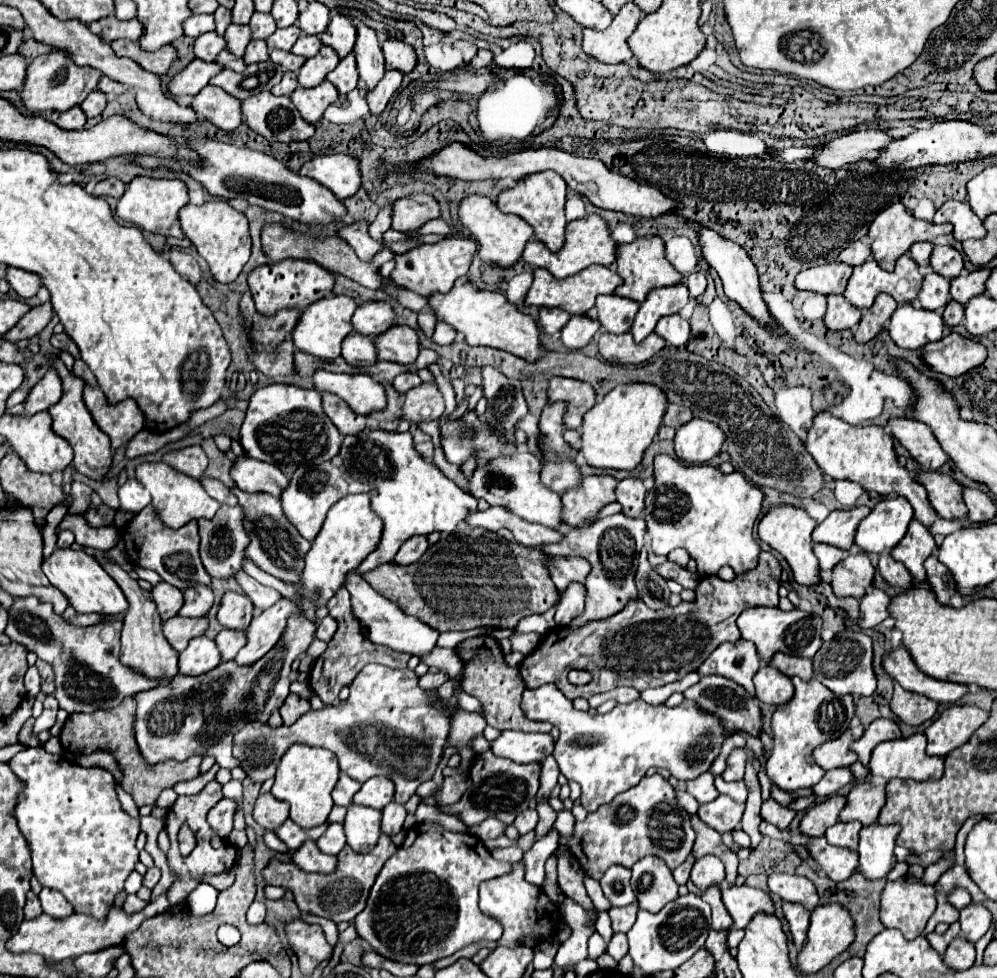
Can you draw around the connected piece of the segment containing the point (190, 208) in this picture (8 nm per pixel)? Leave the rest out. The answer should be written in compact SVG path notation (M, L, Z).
M218 198L204 202L202 206L186 204L178 216L186 238L196 246L198 254L208 262L214 278L224 284L236 280L250 258L250 232L246 216L234 210L226 200Z

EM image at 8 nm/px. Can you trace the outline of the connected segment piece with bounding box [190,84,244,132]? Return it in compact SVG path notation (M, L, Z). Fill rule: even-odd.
M208 84L200 94L194 96L190 106L198 116L204 116L218 128L230 132L244 122L240 104L242 100L236 100L236 96L228 96L228 92L224 92L222 88Z

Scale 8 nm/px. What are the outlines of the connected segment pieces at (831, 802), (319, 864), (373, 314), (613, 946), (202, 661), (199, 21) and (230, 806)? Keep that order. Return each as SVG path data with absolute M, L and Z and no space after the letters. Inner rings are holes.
M830 796L824 802L816 804L804 814L800 822L800 832L806 836L824 836L826 830L838 822L838 814L844 808L844 804L844 796Z
M306 840L294 854L292 860L296 866L300 866L304 872L316 872L316 874L328 874L332 868L336 868L336 856L328 856L316 848L314 840Z
M364 302L356 308L352 316L352 326L358 334L364 336L378 336L386 328L394 324L394 310L390 308L388 302Z
M614 934L610 944L608 944L608 950L606 950L616 962L620 962L626 952L628 952L628 942L626 942L626 934Z
M206 636L192 638L188 648L184 652L180 652L180 660L178 660L180 674L188 674L188 676L206 674L206 672L214 670L218 664L220 664L220 652L218 652L214 640L210 640Z
M194 14L184 22L184 34L192 36L192 38L198 38L200 34L214 30L214 26L216 24L214 24L212 14Z
M222 798L212 812L208 812L208 824L212 826L212 830L220 836L226 838L232 832L232 816L236 812L236 804L232 800Z

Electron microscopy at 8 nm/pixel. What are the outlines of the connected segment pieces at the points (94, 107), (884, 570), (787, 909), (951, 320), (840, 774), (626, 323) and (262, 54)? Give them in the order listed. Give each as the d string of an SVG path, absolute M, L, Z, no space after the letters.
M94 90L94 92L88 94L88 98L86 98L80 106L82 106L82 110L84 110L84 114L86 114L88 118L100 116L102 110L106 108L106 94L100 92L100 90Z
M882 554L882 556L880 556L880 560L878 560L878 570L880 570L882 578L884 578L890 586L894 586L894 588L898 588L898 590L908 590L908 588L912 586L912 576L910 576L910 572L904 568L904 564L896 562L890 554Z
M784 902L782 910L784 910L784 918L788 920L788 926L790 926L794 946L796 946L796 950L800 950L804 940L806 940L806 930L808 930L808 924L810 924L808 922L810 912L804 910L804 906L792 904L792 902Z
M950 300L950 302L946 304L942 316L944 316L944 322L946 322L948 326L956 326L956 324L960 324L962 318L964 318L964 306L962 306L962 304L956 304L956 300Z
M836 768L836 770L828 770L824 774L824 778L814 786L814 794L816 796L830 796L836 790L840 790L842 786L854 782L854 774L850 768Z
M616 294L598 296L596 300L598 320L610 334L624 334L630 330L634 314L638 312L640 304Z
M252 40L246 48L246 54L244 54L244 62L246 64L254 64L254 62L264 62L268 60L270 54L268 54L268 46L266 46L266 40Z

